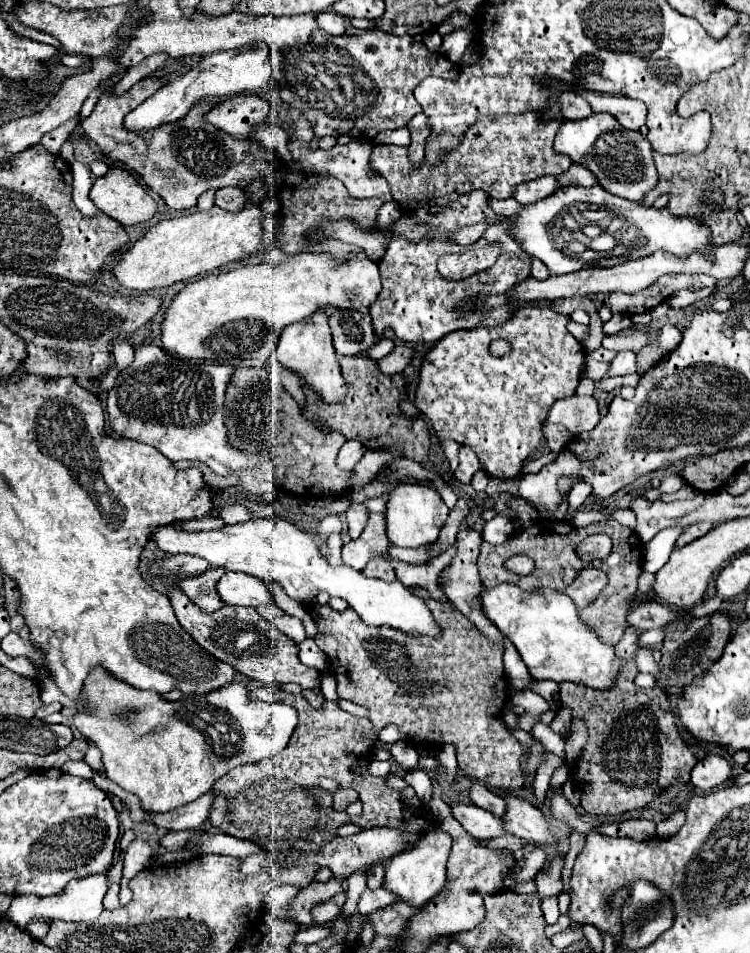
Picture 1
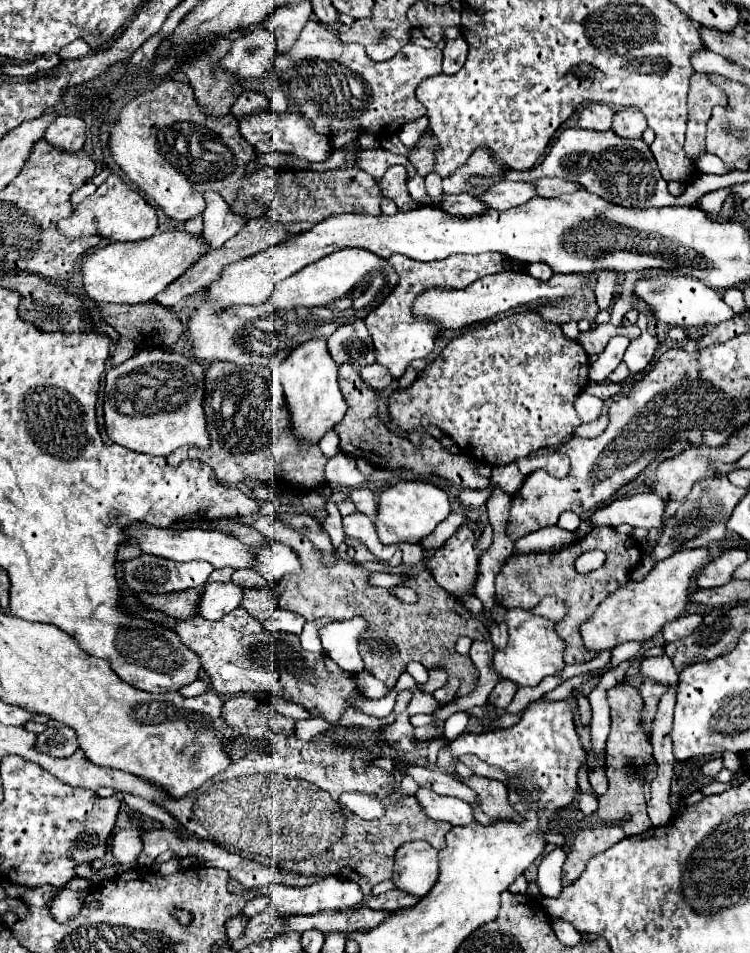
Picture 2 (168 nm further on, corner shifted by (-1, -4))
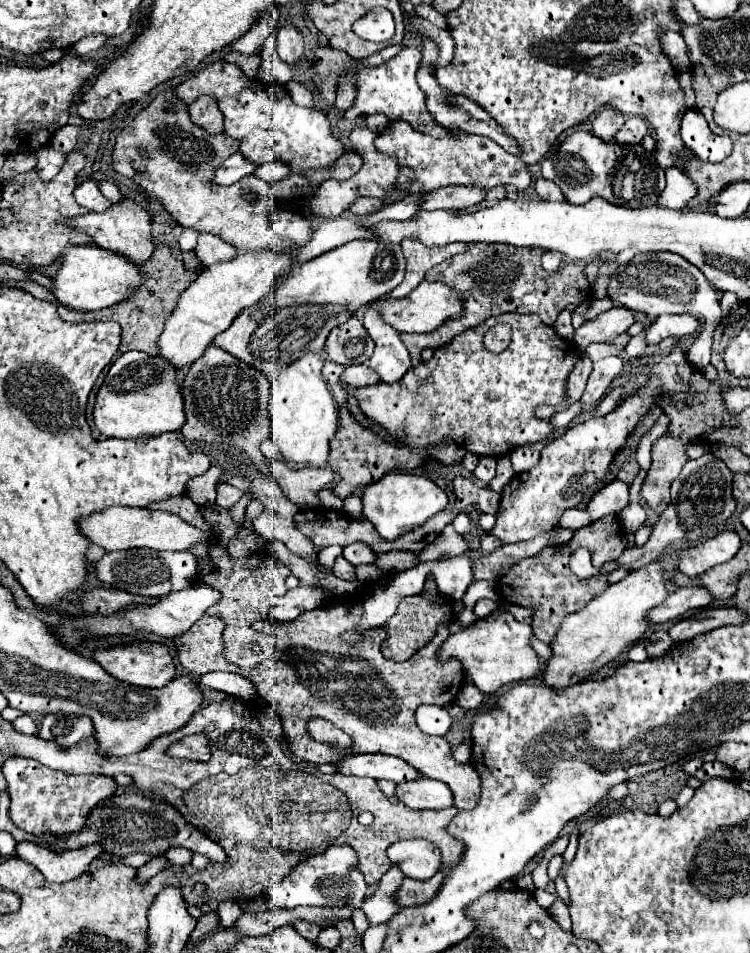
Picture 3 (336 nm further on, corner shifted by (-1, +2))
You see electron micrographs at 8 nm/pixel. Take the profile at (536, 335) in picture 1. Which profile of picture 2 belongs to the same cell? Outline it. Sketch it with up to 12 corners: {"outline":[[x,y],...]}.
{"outline":[[535,311],[451,339],[389,399],[509,465],[581,425],[585,349]]}

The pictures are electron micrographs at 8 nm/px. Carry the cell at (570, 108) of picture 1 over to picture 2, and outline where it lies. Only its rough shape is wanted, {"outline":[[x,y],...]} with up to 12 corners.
{"outline":[[603,103],[585,107],[577,119],[581,129],[609,131],[613,109]]}

